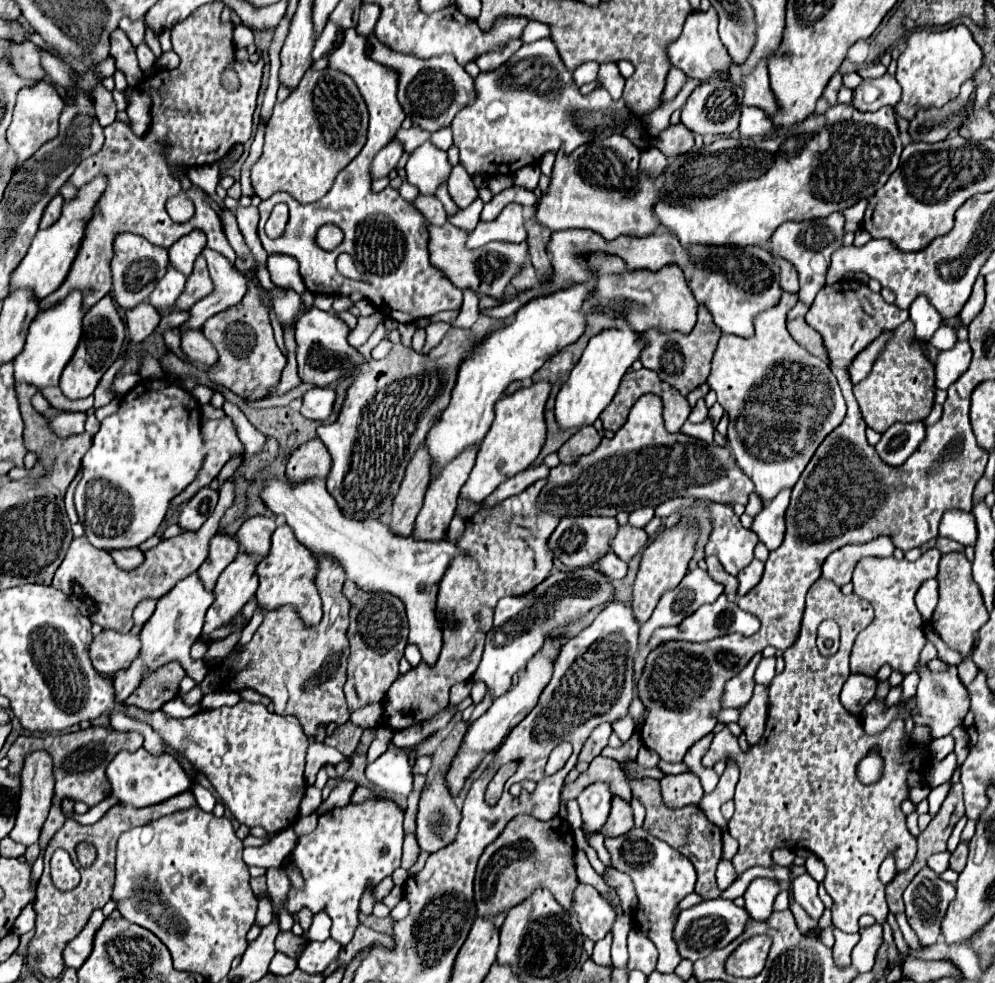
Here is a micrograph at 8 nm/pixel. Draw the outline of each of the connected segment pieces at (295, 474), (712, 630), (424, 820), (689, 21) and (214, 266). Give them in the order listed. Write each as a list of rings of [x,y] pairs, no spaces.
[[[314,438],[300,444],[286,466],[286,476],[290,484],[302,484],[316,478],[326,478],[330,472],[330,454],[326,446]]]
[[[722,594],[716,602],[712,604],[704,604],[700,606],[692,616],[684,618],[680,624],[676,626],[666,626],[666,628],[660,628],[654,632],[654,636],[650,638],[648,646],[640,646],[639,653],[634,660],[635,670],[635,683],[638,684],[640,676],[645,666],[645,661],[652,648],[656,648],[660,642],[666,642],[666,640],[688,640],[688,642],[708,642],[712,638],[718,638],[718,636],[724,636],[724,634],[730,634],[730,632],[740,632],[744,636],[752,636],[756,630],[760,628],[760,622],[756,616],[744,612],[736,602],[730,602],[726,594]]]
[[[444,774],[432,782],[432,786],[420,796],[416,816],[416,840],[420,850],[436,852],[450,844],[458,832],[460,810],[454,806]]]
[[[710,8],[708,12],[692,12],[686,18],[680,38],[668,48],[668,56],[672,66],[684,70],[690,78],[696,78],[696,80],[708,80],[714,74],[728,74],[730,66],[734,64],[732,56],[728,54],[726,46],[718,36],[718,14],[714,8]]]
[[[208,246],[202,250],[202,256],[208,262],[208,270],[210,270],[210,276],[216,288],[210,296],[206,296],[204,300],[192,306],[190,318],[178,330],[202,328],[202,324],[210,316],[214,316],[214,312],[220,312],[232,304],[238,304],[246,292],[246,280],[236,272],[236,268],[224,256],[210,250]]]

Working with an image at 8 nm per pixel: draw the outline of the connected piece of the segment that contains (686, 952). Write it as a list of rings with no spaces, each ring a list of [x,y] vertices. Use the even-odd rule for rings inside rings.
[[[726,898],[704,900],[688,910],[682,910],[676,922],[676,942],[680,948],[680,956],[696,962],[708,956],[712,950],[728,946],[734,938],[738,938],[744,932],[748,920],[750,920],[750,914]]]

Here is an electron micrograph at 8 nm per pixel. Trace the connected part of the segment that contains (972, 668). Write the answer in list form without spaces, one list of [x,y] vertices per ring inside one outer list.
[[[972,646],[970,654],[958,664],[958,674],[960,674],[960,680],[964,680],[964,684],[970,684],[970,682],[976,678],[976,672],[978,672],[976,664],[972,662],[972,652],[974,652],[974,648],[976,648],[976,646]]]

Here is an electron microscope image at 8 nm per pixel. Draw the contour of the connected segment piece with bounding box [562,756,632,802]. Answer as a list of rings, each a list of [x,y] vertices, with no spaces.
[[[596,756],[592,762],[590,762],[590,768],[578,776],[576,782],[572,784],[566,784],[562,788],[562,800],[572,800],[572,798],[578,798],[578,794],[594,784],[594,782],[604,782],[610,786],[610,792],[624,798],[626,802],[632,800],[632,794],[630,794],[630,786],[626,782],[626,774],[622,772],[622,766],[620,762],[616,762],[614,758],[604,758],[604,756]]]

